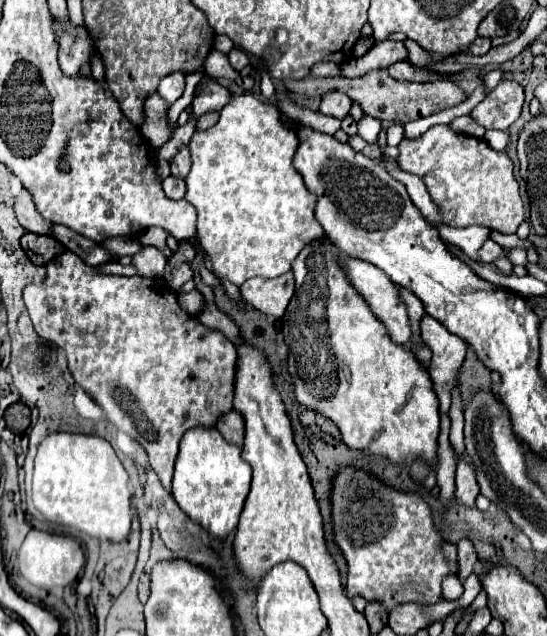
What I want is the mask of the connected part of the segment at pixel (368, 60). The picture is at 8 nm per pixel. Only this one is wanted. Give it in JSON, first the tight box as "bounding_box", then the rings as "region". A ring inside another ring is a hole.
{"bounding_box":[340,40,408,78],"region":[[[384,40],[384,42],[376,42],[364,56],[350,60],[346,64],[340,64],[340,70],[342,70],[342,76],[356,78],[356,76],[364,76],[364,72],[370,72],[376,68],[388,68],[396,62],[404,62],[406,58],[408,58],[408,50],[402,42]]]}

